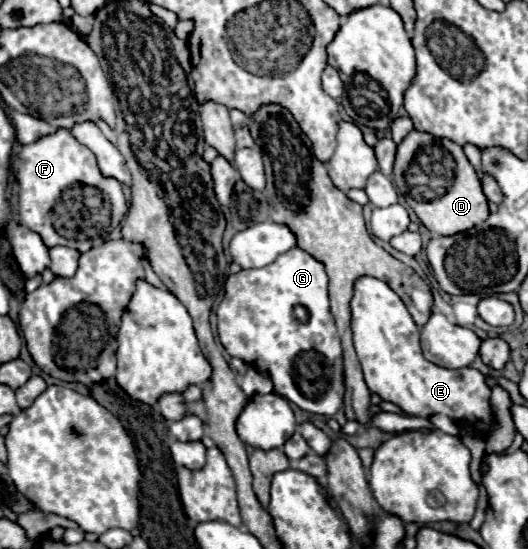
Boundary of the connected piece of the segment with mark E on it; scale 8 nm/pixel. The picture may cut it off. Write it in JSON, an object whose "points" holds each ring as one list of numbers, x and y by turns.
{"points":[[370,276,356,280,354,298,352,298,352,332,354,332,354,348,364,370,364,380,368,388,376,392,382,400,400,406,410,416,428,418,434,412,442,412,450,416,454,422,466,420,474,424,480,438,486,438,488,426,492,424,492,412,490,412,490,388,486,386,484,376,474,368,448,370,428,362,420,350,420,330,416,322,412,320,408,308,398,298,398,294,382,280,376,280]]}

